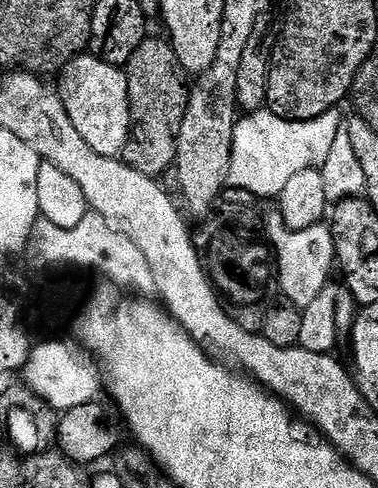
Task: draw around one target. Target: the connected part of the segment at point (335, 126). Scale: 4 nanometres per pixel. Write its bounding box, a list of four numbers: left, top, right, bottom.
[226,109,344,201]

